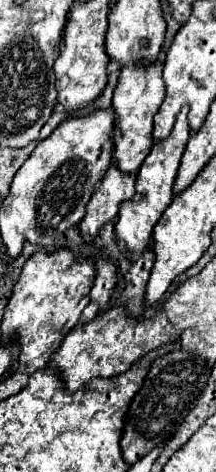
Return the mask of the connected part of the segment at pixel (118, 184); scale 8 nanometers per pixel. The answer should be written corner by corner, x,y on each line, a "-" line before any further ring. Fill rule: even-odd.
115,165
107,169
105,177
101,179
93,197
87,203
87,213
83,221
79,223
83,243
93,243
101,227
117,217
121,203
129,201
135,193
133,183
135,183
135,175
121,173
117,171

